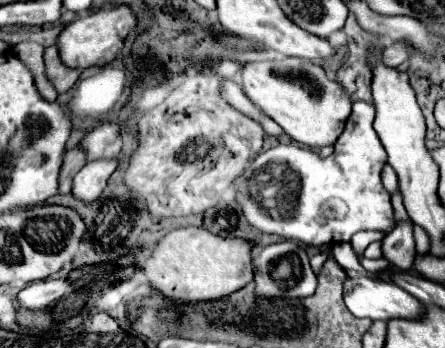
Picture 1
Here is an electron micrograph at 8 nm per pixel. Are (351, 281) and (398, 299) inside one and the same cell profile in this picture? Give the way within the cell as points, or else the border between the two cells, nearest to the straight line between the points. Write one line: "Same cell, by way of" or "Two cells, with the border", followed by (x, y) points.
Same cell, by way of (357, 280)

